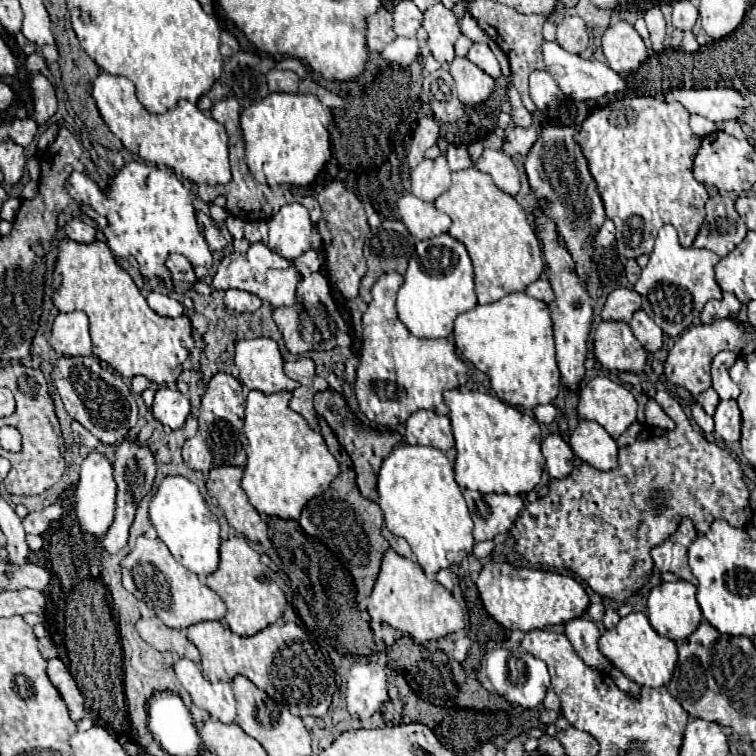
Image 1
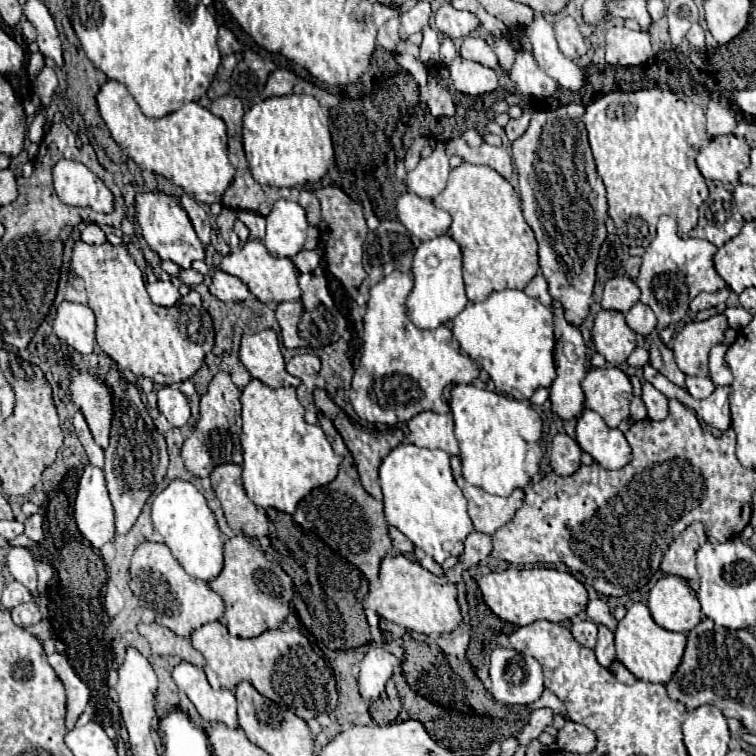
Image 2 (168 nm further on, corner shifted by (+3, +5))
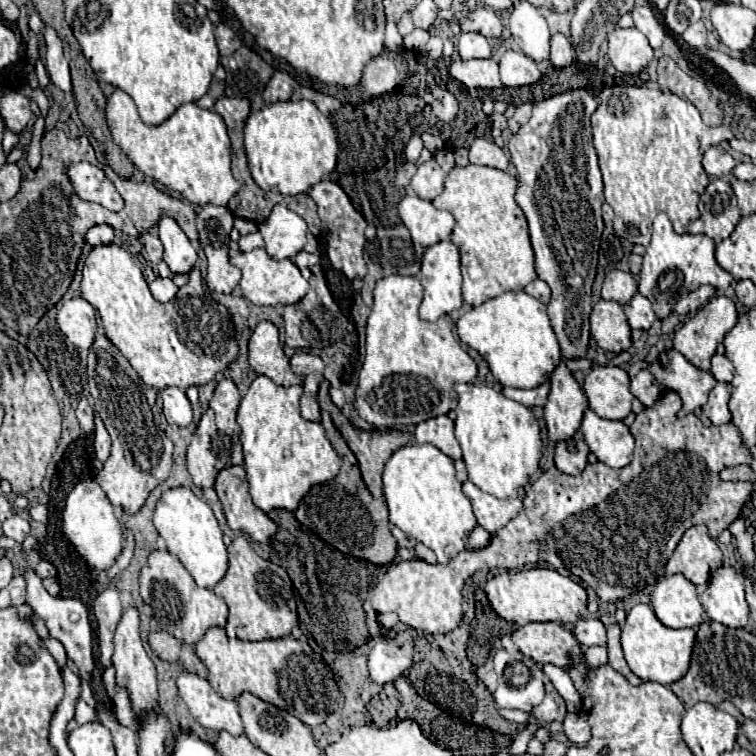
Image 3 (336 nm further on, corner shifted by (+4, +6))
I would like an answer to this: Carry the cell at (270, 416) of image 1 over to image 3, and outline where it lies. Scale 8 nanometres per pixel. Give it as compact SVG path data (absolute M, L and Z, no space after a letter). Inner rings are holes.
M258 375L248 393L240 401L240 409L236 415L236 421L242 429L240 441L244 447L244 467L250 483L250 495L254 505L262 511L270 509L288 509L296 511L300 499L310 491L312 485L330 481L338 475L340 471L340 457L332 449L330 441L326 439L324 427L314 421L306 421L300 415L300 395L302 395L302 385L292 385L292 387L278 387L270 377Z

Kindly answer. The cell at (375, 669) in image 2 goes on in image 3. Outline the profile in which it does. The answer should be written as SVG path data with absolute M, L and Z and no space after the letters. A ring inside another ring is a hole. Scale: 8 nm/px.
M378 639L368 655L368 671L374 683L378 685L392 683L400 675L406 675L410 665L412 659L404 655L396 643L388 639Z

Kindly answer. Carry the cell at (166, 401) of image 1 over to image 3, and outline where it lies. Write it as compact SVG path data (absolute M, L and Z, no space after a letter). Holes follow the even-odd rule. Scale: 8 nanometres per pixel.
M166 387L162 391L162 401L164 401L164 417L170 425L186 427L192 423L192 407L182 389Z

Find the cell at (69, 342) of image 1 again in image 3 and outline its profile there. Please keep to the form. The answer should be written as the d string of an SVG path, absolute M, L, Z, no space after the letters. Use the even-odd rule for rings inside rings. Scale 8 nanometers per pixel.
M70 299L58 307L60 331L80 349L90 349L96 335L96 309L84 299Z

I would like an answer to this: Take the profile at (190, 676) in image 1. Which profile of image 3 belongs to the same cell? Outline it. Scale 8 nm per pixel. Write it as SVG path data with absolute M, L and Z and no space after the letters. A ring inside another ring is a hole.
M182 673L176 683L180 697L202 727L212 731L228 731L230 735L244 733L236 701L222 699L206 679L194 673Z

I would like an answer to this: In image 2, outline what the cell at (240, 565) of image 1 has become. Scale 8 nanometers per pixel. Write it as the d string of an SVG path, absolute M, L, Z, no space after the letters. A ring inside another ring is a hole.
M237 534L225 542L225 566L221 574L209 582L209 586L225 602L223 620L229 634L241 638L253 638L265 630L279 628L290 613L294 595L294 584L288 574L278 563L267 560L265 554L243 534Z

